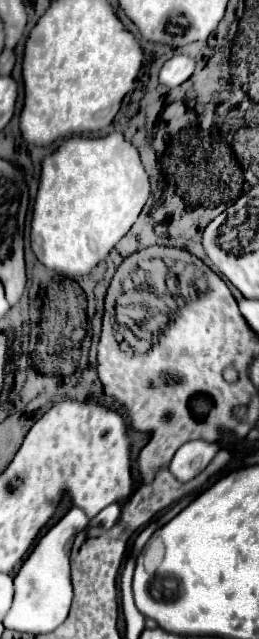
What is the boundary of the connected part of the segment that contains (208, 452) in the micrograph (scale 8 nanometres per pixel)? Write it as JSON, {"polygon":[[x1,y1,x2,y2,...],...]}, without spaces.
{"polygon":[[188,441,186,445,182,445,176,451,176,455,174,455,172,463,168,465,168,469,178,481,190,481,214,459,214,455,218,451,220,451,218,443]]}

